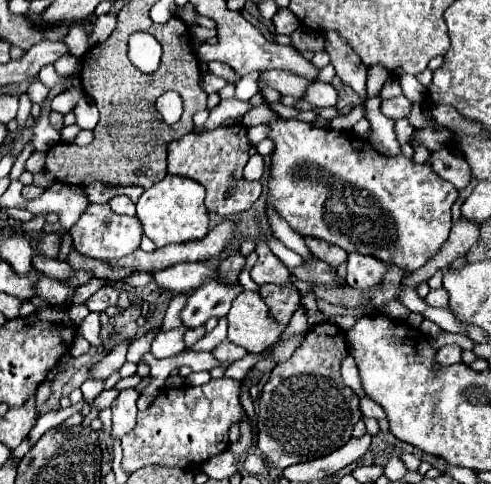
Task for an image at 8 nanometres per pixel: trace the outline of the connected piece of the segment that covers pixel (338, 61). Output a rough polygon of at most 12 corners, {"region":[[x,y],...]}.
{"region":[[324,33],[326,53],[344,85],[366,99],[366,71],[338,33]]}

